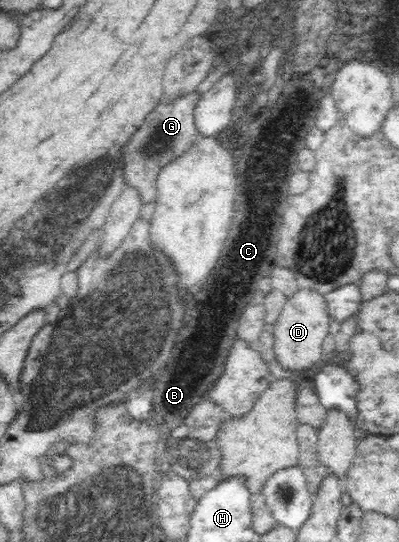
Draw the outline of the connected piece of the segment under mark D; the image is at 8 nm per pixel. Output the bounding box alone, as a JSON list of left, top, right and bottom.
[273,290,330,370]

